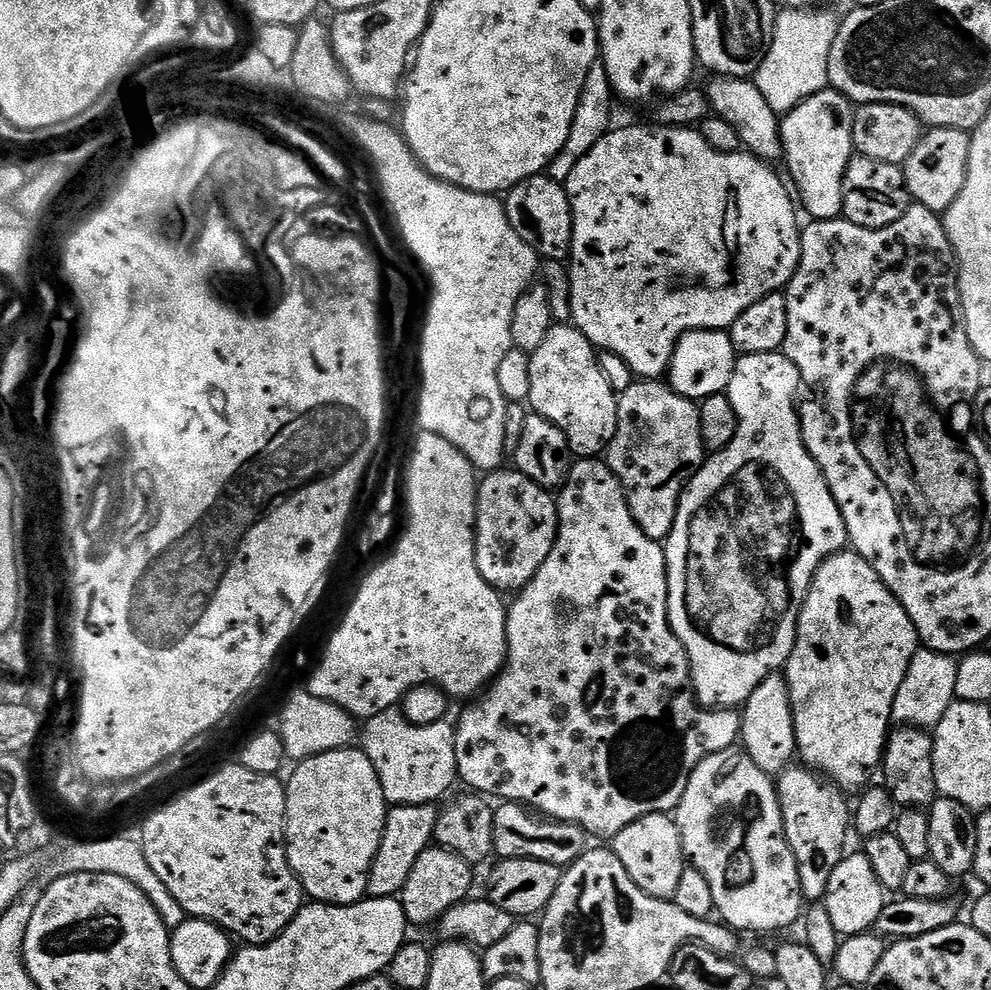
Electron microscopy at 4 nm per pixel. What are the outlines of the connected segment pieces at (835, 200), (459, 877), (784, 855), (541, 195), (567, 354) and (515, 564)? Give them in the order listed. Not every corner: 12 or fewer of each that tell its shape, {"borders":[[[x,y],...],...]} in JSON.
{"borders":[[[829,86],[783,113],[782,160],[812,220],[843,213],[852,101]],[[418,854],[399,894],[409,925],[435,925],[473,895],[473,865]],[[711,752],[674,819],[715,915],[776,932],[806,908],[780,799]],[[531,176],[507,193],[518,238],[544,260],[569,259],[563,183]],[[553,323],[527,403],[596,458],[618,426],[597,349]],[[515,470],[476,489],[476,565],[515,594],[560,528],[558,500]]]}

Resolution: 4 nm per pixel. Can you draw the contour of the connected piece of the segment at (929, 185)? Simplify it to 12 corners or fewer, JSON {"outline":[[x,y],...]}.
{"outline":[[929,127],[902,166],[937,214],[962,194],[971,135]]}

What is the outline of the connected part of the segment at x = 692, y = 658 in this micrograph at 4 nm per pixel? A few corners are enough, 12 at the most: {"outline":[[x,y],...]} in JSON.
{"outline":[[740,356],[680,495],[668,625],[706,708],[787,665],[848,531],[800,372]]}

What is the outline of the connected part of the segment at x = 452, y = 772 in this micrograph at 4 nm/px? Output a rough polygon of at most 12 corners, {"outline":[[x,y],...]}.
{"outline":[[399,707],[358,744],[390,806],[437,803],[457,783],[456,729]]}

